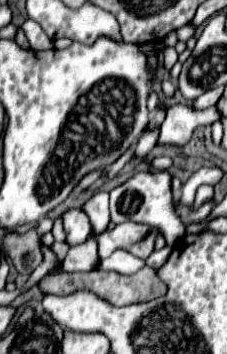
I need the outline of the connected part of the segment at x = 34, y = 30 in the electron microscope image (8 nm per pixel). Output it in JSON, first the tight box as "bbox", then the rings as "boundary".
{"bbox":[23,20,53,50],"boundary":[[[25,20],[23,22],[23,32],[25,32],[31,48],[37,48],[37,50],[53,48],[53,42],[49,40],[49,36],[41,30],[41,26],[35,20]]]}

